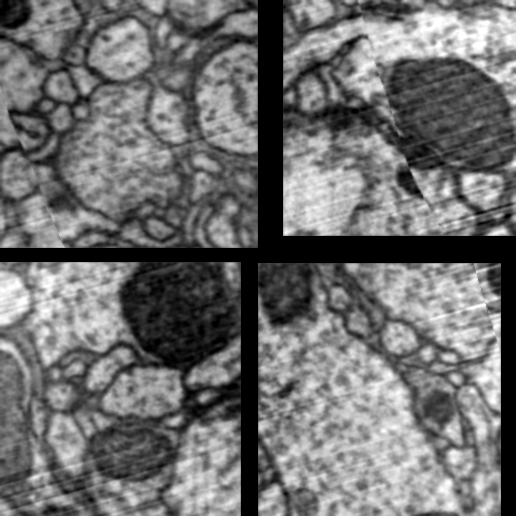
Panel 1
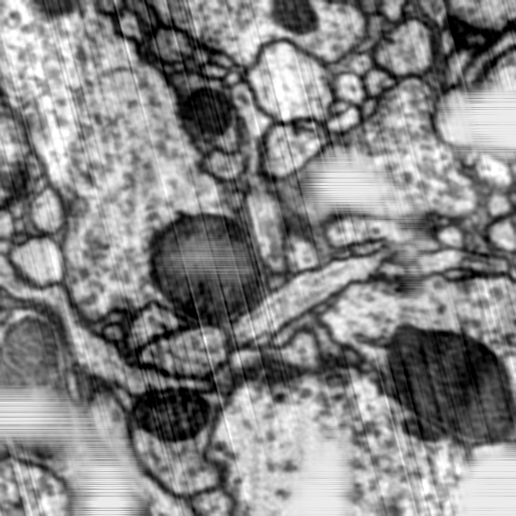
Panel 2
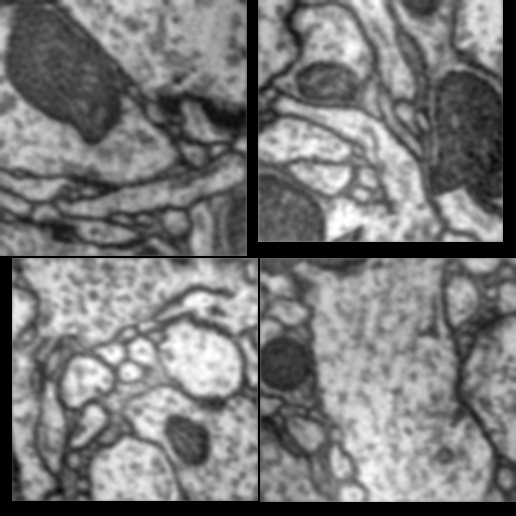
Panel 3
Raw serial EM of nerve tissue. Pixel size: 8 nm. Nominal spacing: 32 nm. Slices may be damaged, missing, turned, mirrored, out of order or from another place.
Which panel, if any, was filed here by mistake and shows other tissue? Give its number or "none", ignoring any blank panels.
none

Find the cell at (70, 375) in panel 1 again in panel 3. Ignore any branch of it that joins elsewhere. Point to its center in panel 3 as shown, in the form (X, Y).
(366, 177)

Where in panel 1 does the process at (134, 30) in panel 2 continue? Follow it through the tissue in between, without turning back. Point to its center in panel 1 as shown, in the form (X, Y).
(358, 319)

